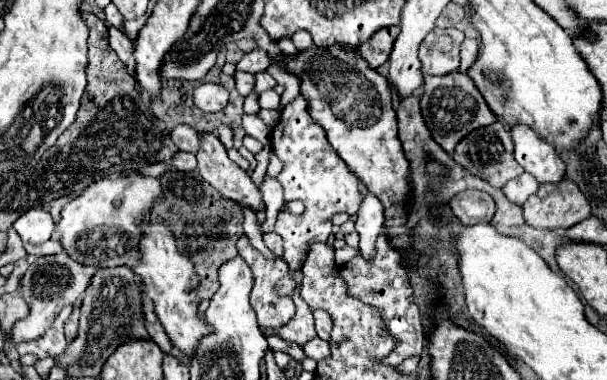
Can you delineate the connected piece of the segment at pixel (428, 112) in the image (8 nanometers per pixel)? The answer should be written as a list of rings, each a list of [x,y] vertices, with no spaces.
[[[452,72],[446,76],[424,76],[424,94],[420,98],[420,112],[424,116],[426,126],[430,128],[432,138],[452,156],[454,146],[472,130],[480,126],[494,124],[496,118],[486,106],[482,94],[474,86],[474,82],[462,74],[462,72]]]

